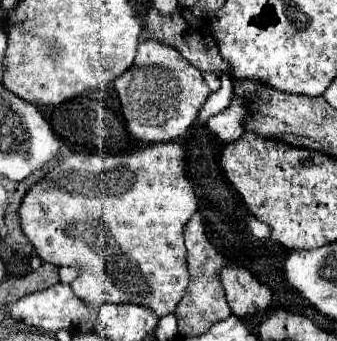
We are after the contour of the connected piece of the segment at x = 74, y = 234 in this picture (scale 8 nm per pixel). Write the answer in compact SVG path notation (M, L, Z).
M164 142L124 156L70 154L24 196L20 220L26 238L42 262L82 268L70 288L88 306L90 316L96 314L104 302L148 306L156 318L176 310L188 286L184 226L198 208L192 184L186 180L184 152L186 146L182 142Z

